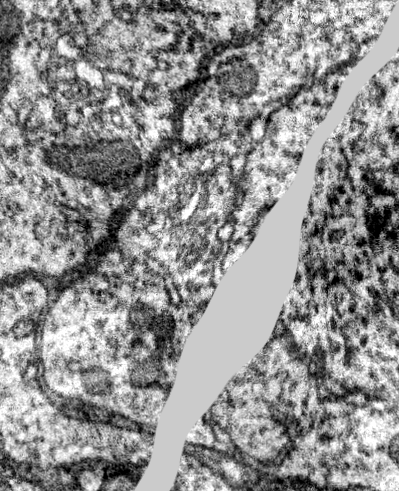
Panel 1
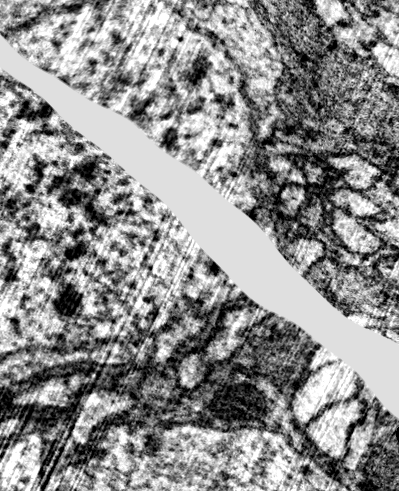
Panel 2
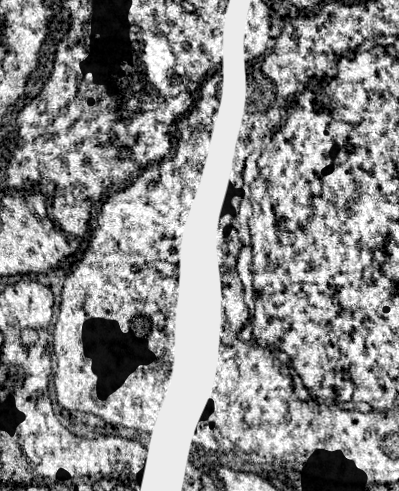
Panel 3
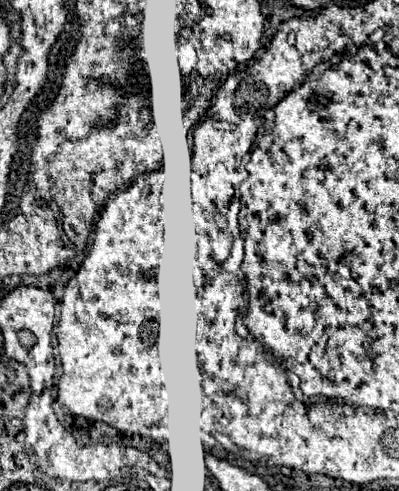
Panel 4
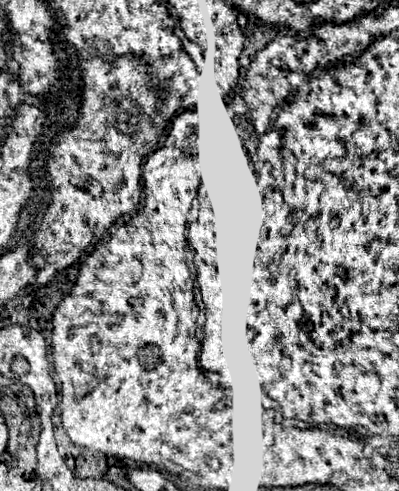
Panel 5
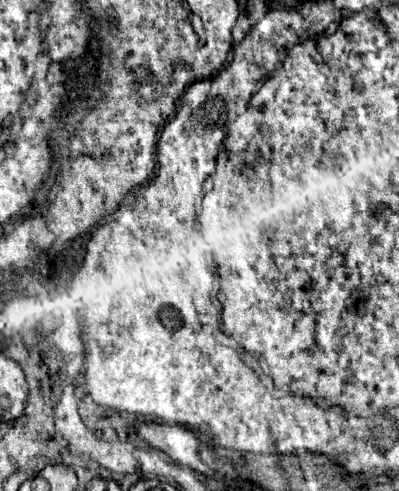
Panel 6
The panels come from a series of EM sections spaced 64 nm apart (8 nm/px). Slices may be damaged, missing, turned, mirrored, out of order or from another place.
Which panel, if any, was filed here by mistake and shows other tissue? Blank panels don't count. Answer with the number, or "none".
2

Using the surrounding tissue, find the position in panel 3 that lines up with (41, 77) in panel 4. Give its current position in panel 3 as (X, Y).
(37, 73)

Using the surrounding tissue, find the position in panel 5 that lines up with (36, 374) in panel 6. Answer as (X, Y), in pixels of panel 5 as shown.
(16, 413)

